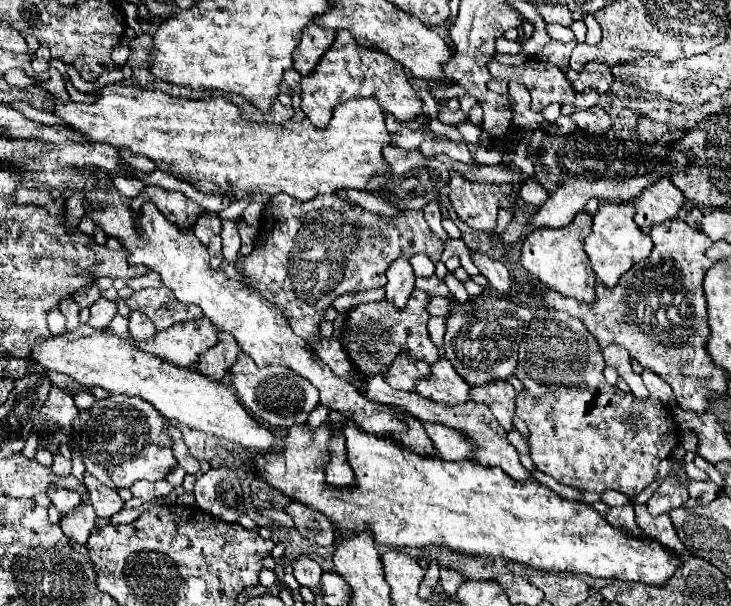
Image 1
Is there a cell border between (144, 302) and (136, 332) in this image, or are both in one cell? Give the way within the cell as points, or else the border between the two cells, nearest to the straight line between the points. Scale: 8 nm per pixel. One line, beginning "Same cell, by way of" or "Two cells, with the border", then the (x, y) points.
Two cells, with the border (132, 311), (142, 312), (145, 316), (147, 316), (147, 318), (150, 318), (151, 322), (155, 325), (155, 328), (158, 331)

